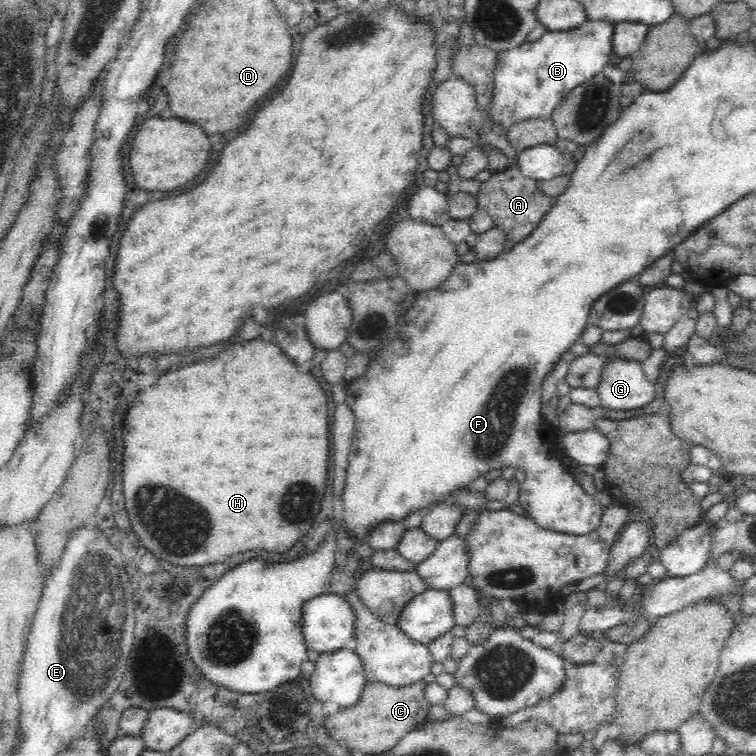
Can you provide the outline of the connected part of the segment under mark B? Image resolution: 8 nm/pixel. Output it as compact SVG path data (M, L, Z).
M588 20L570 30L547 31L534 42L498 52L494 98L486 111L507 128L516 121L551 116L552 109L565 94L588 78L603 72L613 51L616 22Z

